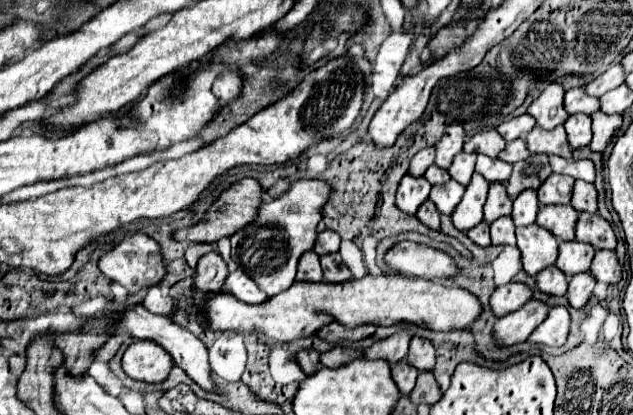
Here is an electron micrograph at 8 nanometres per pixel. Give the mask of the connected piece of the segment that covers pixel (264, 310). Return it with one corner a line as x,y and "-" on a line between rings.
365,275
363,279
349,279
347,283
293,283
287,291
269,297
259,305
249,305
235,299
229,293
207,293
203,297
203,307
197,309
193,295
177,297
177,309
171,313
171,319
181,327
189,327
191,317
199,323
201,329
209,331
235,331
243,335
265,335
269,339
287,343
303,339
319,331
331,319
343,327
361,327
361,325
393,325
395,321
417,323
433,331
459,331
471,327
483,313
479,297
461,289
447,287
437,281
427,281
421,277
407,275

